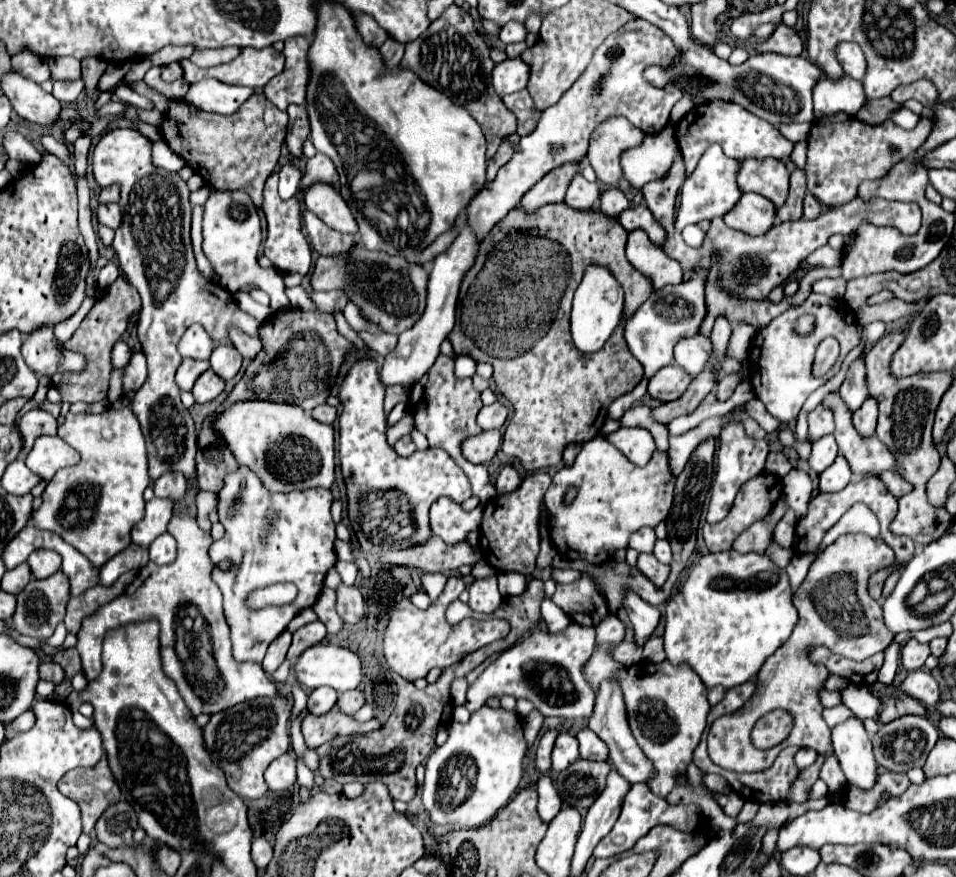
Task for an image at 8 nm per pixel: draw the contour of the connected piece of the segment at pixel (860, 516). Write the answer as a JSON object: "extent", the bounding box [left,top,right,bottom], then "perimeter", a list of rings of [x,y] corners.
{"extent":[819,503,879,551],"perimeter":[[[863,503],[854,504],[837,525],[831,527],[831,531],[825,533],[819,551],[823,551],[825,547],[829,547],[839,535],[845,533],[865,533],[869,537],[877,537],[879,535],[879,521],[877,517],[871,513],[871,509]]]}

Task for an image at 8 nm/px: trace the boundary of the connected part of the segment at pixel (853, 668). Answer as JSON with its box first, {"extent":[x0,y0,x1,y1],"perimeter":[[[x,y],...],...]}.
{"extent":[807,647,883,687],"perimeter":[[[809,647],[807,657],[809,657],[809,661],[821,663],[821,665],[827,667],[830,673],[835,673],[835,675],[847,679],[849,683],[865,685],[865,687],[873,685],[877,681],[877,673],[883,665],[883,653],[871,655],[869,659],[857,663],[857,661],[845,659],[841,655],[835,655],[825,647]]]}

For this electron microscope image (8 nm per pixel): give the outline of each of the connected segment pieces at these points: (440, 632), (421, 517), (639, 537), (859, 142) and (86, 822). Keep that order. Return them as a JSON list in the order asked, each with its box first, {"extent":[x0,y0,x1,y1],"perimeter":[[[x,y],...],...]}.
[{"extent":[383,577,509,681],"perimeter":[[[449,577],[437,603],[431,605],[429,609],[421,611],[409,599],[403,599],[389,611],[389,625],[385,629],[383,641],[385,641],[385,659],[391,671],[395,671],[407,681],[415,681],[419,677],[427,677],[427,673],[433,667],[445,669],[461,661],[465,655],[489,645],[491,641],[503,639],[509,633],[509,623],[505,619],[485,619],[485,621],[465,619],[453,627],[445,621],[447,605],[458,599],[465,588],[466,584],[461,577]]]},{"extent":[339,355,471,547],"perimeter":[[[365,355],[353,363],[347,371],[343,383],[339,385],[339,399],[343,411],[339,415],[339,459],[341,471],[347,485],[349,501],[353,509],[361,505],[361,497],[367,493],[379,493],[387,489],[399,489],[409,497],[411,519],[415,533],[405,539],[405,547],[425,541],[431,535],[429,529],[429,507],[441,497],[449,495],[457,503],[463,503],[471,497],[471,487],[465,473],[453,463],[453,459],[441,449],[415,451],[409,457],[399,457],[385,441],[385,411],[383,411],[385,387],[377,375],[377,361],[371,355]]]},{"extent":[629,527,657,553],"perimeter":[[[643,527],[643,529],[639,529],[637,533],[631,535],[631,539],[629,539],[629,547],[633,547],[633,549],[639,551],[639,553],[651,553],[655,541],[657,541],[657,537],[655,537],[655,529]]]},{"extent":[807,113,933,207],"perimeter":[[[833,113],[817,119],[807,139],[807,189],[827,207],[849,203],[857,197],[857,187],[865,179],[881,179],[895,163],[915,153],[925,137],[933,131],[933,119],[921,117],[919,125],[911,131],[885,121],[881,125],[867,125],[853,115]]]},{"extent":[59,757,121,833],"perimeter":[[[101,757],[95,767],[81,769],[75,775],[69,771],[59,781],[59,789],[81,807],[83,833],[91,833],[101,813],[121,799],[121,791],[109,769],[107,757]]]}]

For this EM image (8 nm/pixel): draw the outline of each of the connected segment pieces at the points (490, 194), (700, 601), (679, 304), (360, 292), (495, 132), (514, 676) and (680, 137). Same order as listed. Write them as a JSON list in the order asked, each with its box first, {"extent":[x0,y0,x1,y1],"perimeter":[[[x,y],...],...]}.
[{"extent":[465,19,683,241],"perimeter":[[[645,19],[627,21],[617,33],[611,33],[607,41],[595,51],[589,69],[563,93],[557,105],[543,111],[539,125],[533,133],[521,137],[519,151],[505,163],[497,177],[489,181],[465,207],[467,227],[475,233],[477,241],[485,239],[485,233],[497,225],[521,197],[551,169],[563,163],[575,163],[585,159],[589,135],[593,129],[611,115],[627,117],[643,133],[653,135],[665,129],[673,105],[683,97],[675,83],[665,87],[649,85],[643,79],[643,71],[649,65],[673,65],[677,57],[671,57],[671,37],[667,37],[659,27]]]},{"extent":[663,549,799,689],"perimeter":[[[733,549],[709,553],[691,569],[681,591],[666,603],[663,635],[666,658],[673,665],[689,663],[707,687],[723,685],[725,689],[731,689],[757,675],[763,661],[789,639],[797,619],[799,615],[793,605],[787,571],[779,569],[765,553],[739,555]]]},{"extent":[625,271,705,379],"perimeter":[[[699,271],[691,281],[681,285],[667,285],[653,291],[651,297],[641,305],[641,309],[627,321],[625,339],[629,341],[629,351],[643,365],[645,379],[651,379],[659,369],[673,363],[673,347],[683,337],[693,337],[705,317],[705,273]]]},{"extent":[311,245,429,335],"perimeter":[[[359,245],[345,257],[319,257],[311,285],[315,291],[343,289],[349,299],[353,299],[353,303],[365,313],[365,317],[381,327],[381,331],[399,335],[401,331],[411,329],[425,311],[427,275],[429,273],[423,267],[413,265],[403,257],[367,251]]]},{"extent":[401,5,517,159],"perimeter":[[[451,5],[439,19],[435,19],[427,33],[407,43],[405,55],[401,59],[403,69],[411,69],[425,83],[433,85],[433,89],[445,93],[455,105],[461,105],[469,111],[469,115],[481,125],[483,135],[487,139],[487,159],[491,159],[501,143],[501,139],[509,133],[515,133],[517,121],[513,113],[503,105],[499,95],[495,93],[489,73],[493,69],[493,61],[489,57],[489,47],[473,25],[473,19],[467,11],[457,5]]]},{"extent":[465,625,595,719],"perimeter":[[[569,625],[565,633],[549,635],[535,631],[525,637],[521,643],[515,643],[511,649],[503,651],[489,667],[477,677],[477,681],[469,687],[465,707],[473,713],[481,709],[491,697],[511,695],[515,699],[533,701],[535,709],[541,715],[549,717],[567,717],[567,719],[589,719],[595,703],[595,693],[587,685],[581,675],[583,663],[591,657],[595,645],[595,629],[583,625]]]},{"extent":[675,101,793,175],"perimeter":[[[709,101],[705,105],[693,107],[677,123],[675,137],[677,137],[677,143],[679,143],[681,155],[685,159],[687,175],[695,169],[703,151],[713,143],[719,143],[727,157],[739,159],[739,161],[749,159],[749,157],[753,157],[753,159],[773,157],[773,159],[779,159],[779,161],[787,161],[789,155],[793,153],[793,143],[789,143],[781,133],[777,133],[775,125],[751,115],[741,105],[731,105],[731,103],[725,103],[725,101]]]}]

